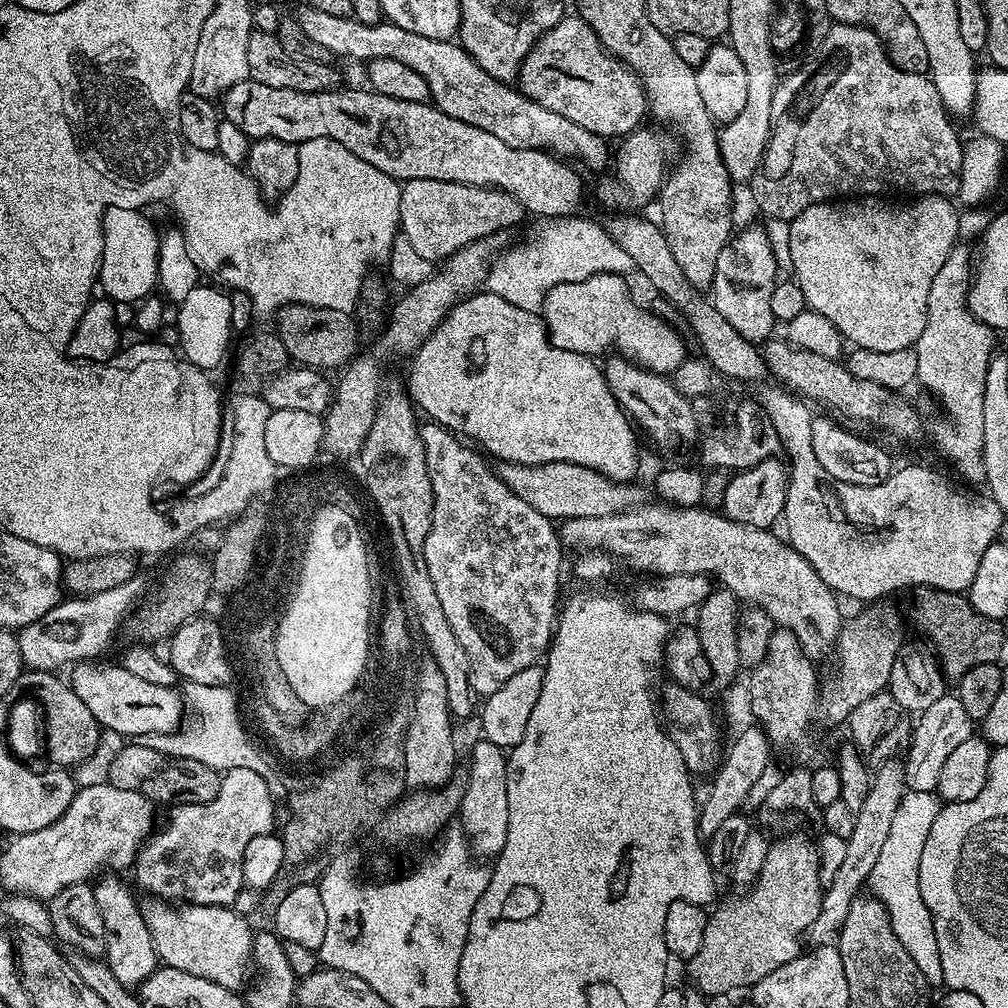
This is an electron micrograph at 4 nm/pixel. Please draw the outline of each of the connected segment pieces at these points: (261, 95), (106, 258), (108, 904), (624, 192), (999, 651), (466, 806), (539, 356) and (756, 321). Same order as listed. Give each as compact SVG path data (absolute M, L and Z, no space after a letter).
M251 78L227 88L223 100L223 119L234 122L252 140L278 138L299 146L314 138L330 138L358 154L362 162L370 162L370 166L401 182L445 180L500 188L518 198L525 213L543 218L569 217L579 209L576 207L584 196L579 174L551 151L506 146L502 138L450 118L431 102L402 102L380 92L359 92L343 86L327 92L278 90Z
M108 208L104 212L104 217L107 219L108 235L111 240L106 249L100 249L100 274L98 278L107 285L112 300L116 302L122 302L122 300L143 301L151 293L148 291L152 287L155 289L158 284L161 233L156 232L155 226L151 224L151 219L147 215L138 216L121 208Z
M108 874L95 881L96 901L106 930L106 963L119 982L127 986L143 985L156 971L158 959L143 920L141 905L128 893L128 888L119 880L119 875Z
M641 126L628 133L619 141L620 149L614 152L614 168L616 176L604 180L596 188L596 196L604 204L616 208L612 210L640 210L643 204L657 199L664 187L666 173L669 171L668 152L664 149L664 140L647 126Z
M921 587L916 596L916 624L928 635L927 643L934 649L945 677L959 678L971 667L997 663L1004 652L1001 621L986 618L969 602L967 595L947 592L941 588Z
M479 739L470 754L466 782L461 789L460 826L469 839L473 853L480 858L494 858L506 842L506 826L509 825L509 807L506 801L505 762L503 749L494 746L489 740Z
M481 290L467 296L459 304L455 304L449 310L448 317L436 327L434 334L430 334L427 342L418 349L415 356L411 357L412 369L408 372L406 390L412 397L415 407L423 415L425 412L429 421L438 423L448 431L455 432L469 441L477 440L477 442L472 442L479 445L481 449L486 448L492 455L498 456L499 461L510 464L545 464L555 460L565 460L592 468L595 472L600 472L611 480L632 482L637 479L636 467L640 464L638 432L635 427L629 430L628 436L616 436L616 432L612 432L612 424L620 424L620 420L630 420L630 417L604 377L601 365L596 363L597 361L591 356L574 354L570 350L554 346L551 337L548 336L548 329L545 328L543 319L536 312L522 310L522 306L514 306L510 302L506 302L506 298L498 298L498 294Z
M748 228L739 232L731 237L722 254L718 254L710 299L718 314L722 314L738 334L753 342L764 342L773 335L772 324L778 320L771 308L772 292L778 283L776 252L772 249L771 238L762 229Z

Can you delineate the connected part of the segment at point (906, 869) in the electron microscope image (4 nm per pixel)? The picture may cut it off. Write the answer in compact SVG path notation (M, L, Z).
M905 791L897 814L894 815L894 822L891 823L886 842L876 856L877 862L870 877L871 895L884 904L894 934L910 952L910 957L914 958L919 970L922 970L922 974L932 986L944 983L942 962L938 958L934 922L926 902L923 901L918 874L922 862L922 846L926 846L926 834L930 834L930 826L934 818L938 818L941 807L941 801L935 792Z

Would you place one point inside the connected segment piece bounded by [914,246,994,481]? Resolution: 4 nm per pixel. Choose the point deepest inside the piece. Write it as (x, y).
(954, 351)

